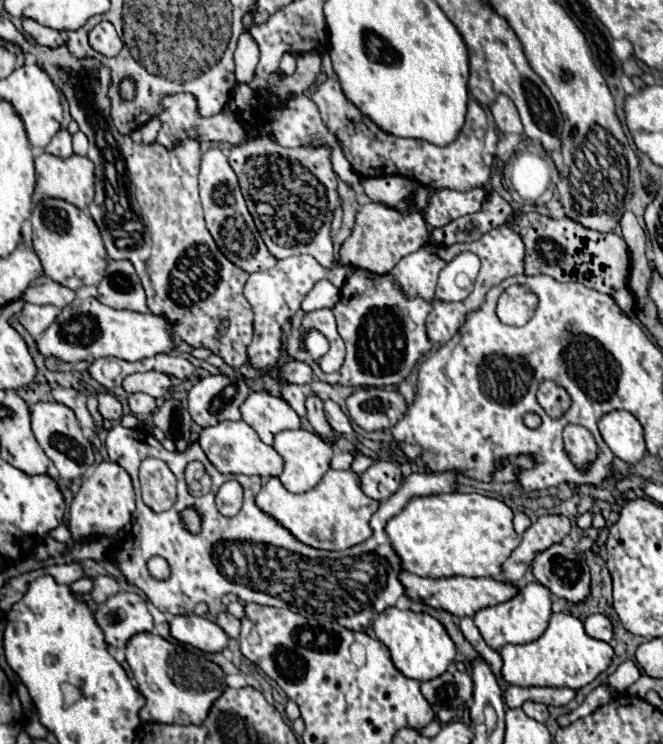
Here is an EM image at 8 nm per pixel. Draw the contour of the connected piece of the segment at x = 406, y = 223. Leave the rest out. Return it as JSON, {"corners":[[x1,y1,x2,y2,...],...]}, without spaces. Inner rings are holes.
{"corners":[[414,185,412,191,412,211,400,213,384,203,370,202,356,213,354,233,346,239,340,249,340,263,354,265,360,269,370,269,374,273,390,273,392,267,412,251,420,249,428,241,428,229,422,219,422,209,428,203,428,191,422,185]]}

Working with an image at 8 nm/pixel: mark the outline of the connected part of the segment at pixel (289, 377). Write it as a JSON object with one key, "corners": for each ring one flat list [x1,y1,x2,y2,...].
{"corners":[[291,361,277,368,278,377,282,381,294,383,294,385,308,385,312,377,312,369,304,362]]}

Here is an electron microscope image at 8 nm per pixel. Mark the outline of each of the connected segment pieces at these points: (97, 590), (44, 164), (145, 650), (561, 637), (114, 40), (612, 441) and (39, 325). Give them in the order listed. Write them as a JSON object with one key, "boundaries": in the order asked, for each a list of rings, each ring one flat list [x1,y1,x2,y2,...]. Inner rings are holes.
{"boundaries":[[[100,575,100,577,94,577,94,589,90,595,92,595,94,603,104,603,108,597,112,597,118,591,120,591,120,587,118,587,114,577]],[[40,153,36,157,36,191,34,191,34,203,40,203,46,197,62,199,78,209,86,209,94,199,94,167,92,161,80,155,72,155,68,159,56,159,54,155]],[[138,633,126,645,126,661,146,703,140,721,166,725,202,725,214,701,226,691,226,673,190,645,170,643,154,633]],[[552,613,548,629,532,643,504,645,502,679,518,687,570,687,580,689,604,673,612,659,612,647,586,635,580,619,564,613]],[[102,21,90,31,90,45,104,56,114,57,117,55,117,47,123,47,123,41,112,23]],[[612,411,600,419,598,429,602,433,602,439,618,459,626,463,638,463,644,457,644,431,640,421,632,413]],[[24,303,18,321,20,325,32,335,38,337,44,333,44,329,48,325,52,325,56,321,56,315,60,313,58,307,48,307,48,305,32,305,32,303]]]}

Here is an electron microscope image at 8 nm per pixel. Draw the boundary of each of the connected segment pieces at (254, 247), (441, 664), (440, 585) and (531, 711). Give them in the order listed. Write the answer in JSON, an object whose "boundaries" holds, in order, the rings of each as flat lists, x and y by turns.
{"boundaries":[[[208,149,202,155,202,165,200,165,200,199,204,207,204,219,210,235,214,237,218,249,242,271,254,273,254,271,268,271,272,269,278,261,276,257,268,251,264,245,260,233,256,231,256,225,252,221,252,215,246,209,244,197,238,187,238,179,228,165,228,159,220,149]],[[388,607,374,619,374,633,376,633,376,639,388,647,394,667,402,675,416,681,430,681,440,677,454,661,454,655,456,655,454,641,450,639,442,623,426,613,400,611,396,607]],[[400,571,400,583,406,589,406,597,410,597,412,601,420,601,424,605,430,605,434,609,444,609,456,617,472,617,476,611,488,607,488,605,496,605,496,603,504,603,508,601,512,595,516,595,516,587,502,583,502,581,494,581,488,577,444,577,444,579,426,579,426,577,418,577,412,575,408,571]],[[526,701,526,703,522,705,522,709,524,709,524,713,526,713,528,717,532,717,532,719,536,719,536,721,540,721,540,723,546,723,546,719,550,717,548,707,546,707,546,705,542,705,542,703]]]}

